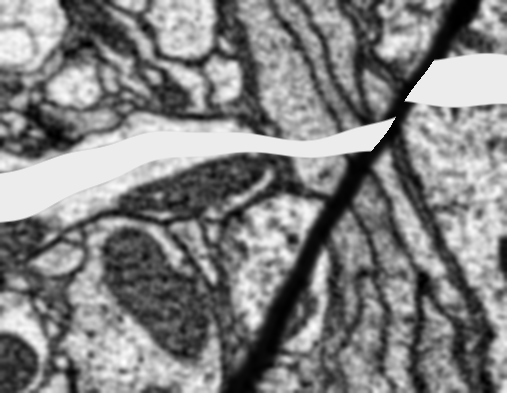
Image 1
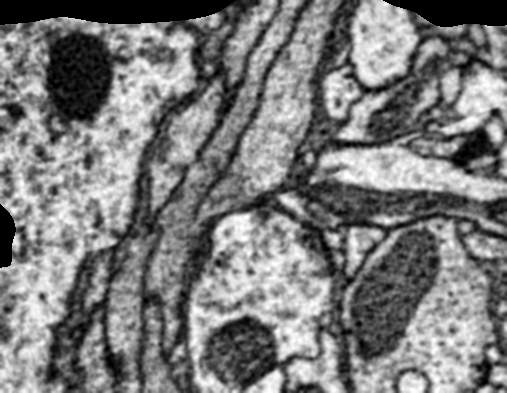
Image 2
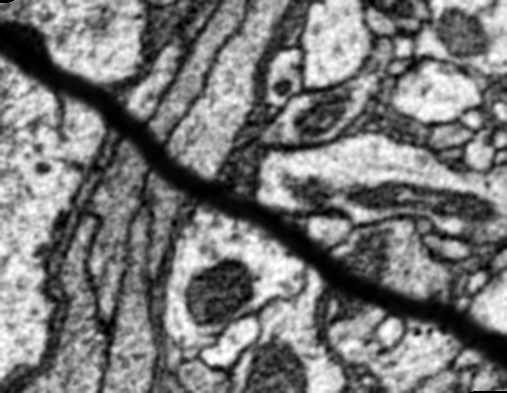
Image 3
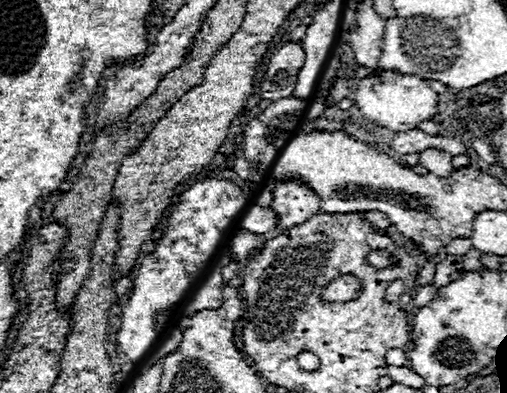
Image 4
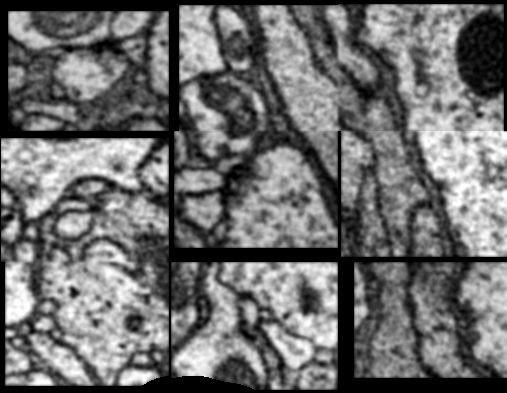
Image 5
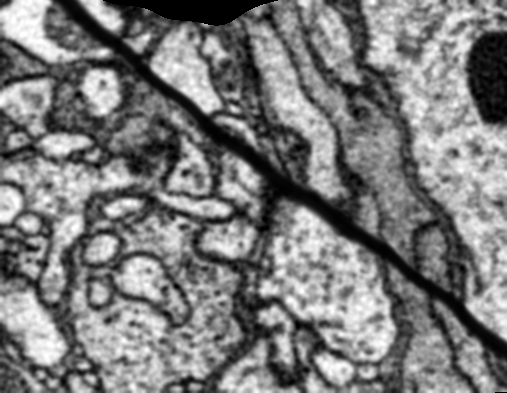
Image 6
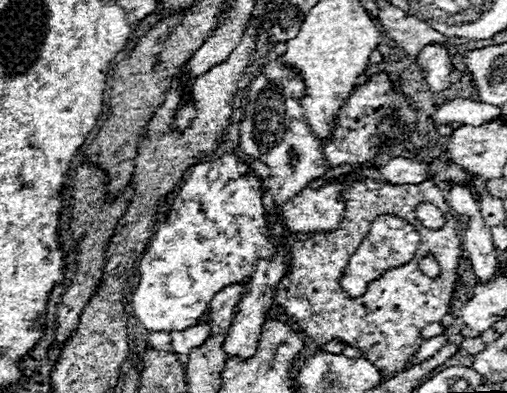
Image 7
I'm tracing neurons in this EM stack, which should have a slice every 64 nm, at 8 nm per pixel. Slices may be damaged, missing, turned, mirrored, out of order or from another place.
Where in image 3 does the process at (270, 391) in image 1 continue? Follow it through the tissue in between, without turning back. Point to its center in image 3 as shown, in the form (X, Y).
(194, 376)

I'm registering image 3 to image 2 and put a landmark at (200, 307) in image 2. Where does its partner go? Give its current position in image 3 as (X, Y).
(184, 240)

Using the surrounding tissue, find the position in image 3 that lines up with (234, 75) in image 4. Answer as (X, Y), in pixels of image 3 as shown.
(237, 81)

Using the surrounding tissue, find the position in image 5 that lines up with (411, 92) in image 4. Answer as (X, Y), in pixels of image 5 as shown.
(76, 59)

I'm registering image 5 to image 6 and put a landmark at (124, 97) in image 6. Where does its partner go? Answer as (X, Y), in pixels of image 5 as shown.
(106, 86)

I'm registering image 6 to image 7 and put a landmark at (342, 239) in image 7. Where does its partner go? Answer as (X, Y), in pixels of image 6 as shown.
(188, 272)

